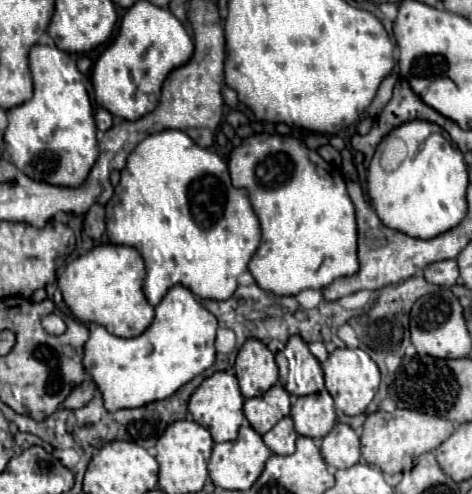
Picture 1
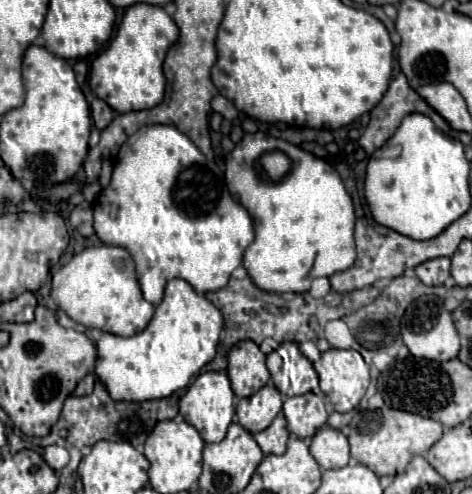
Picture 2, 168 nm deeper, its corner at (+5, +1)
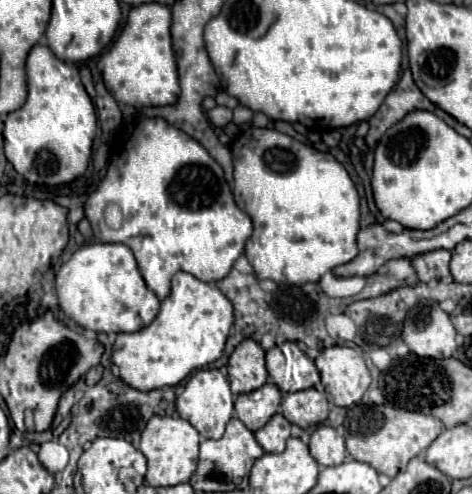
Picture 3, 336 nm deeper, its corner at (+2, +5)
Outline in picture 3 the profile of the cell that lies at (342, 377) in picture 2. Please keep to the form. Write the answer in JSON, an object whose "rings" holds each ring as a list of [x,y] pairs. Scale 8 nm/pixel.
{"rings":[[[333,345],[319,353],[315,365],[321,373],[327,399],[337,407],[351,407],[361,401],[371,383],[369,369],[361,351],[347,345]]]}

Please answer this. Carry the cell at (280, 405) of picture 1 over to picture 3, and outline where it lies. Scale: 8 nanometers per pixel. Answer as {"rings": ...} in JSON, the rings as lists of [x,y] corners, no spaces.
{"rings":[[[265,383],[263,387],[239,395],[235,401],[235,415],[251,431],[259,431],[281,407],[281,391],[275,383]]]}

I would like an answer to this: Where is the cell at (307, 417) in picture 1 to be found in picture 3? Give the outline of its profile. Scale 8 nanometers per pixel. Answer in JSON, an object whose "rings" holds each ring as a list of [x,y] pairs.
{"rings":[[[305,389],[299,393],[287,393],[281,403],[281,413],[289,423],[309,429],[327,419],[329,407],[325,393],[317,389]]]}

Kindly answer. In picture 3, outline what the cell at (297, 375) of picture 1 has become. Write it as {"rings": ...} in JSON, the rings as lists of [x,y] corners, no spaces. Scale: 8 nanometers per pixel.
{"rings":[[[286,342],[281,347],[269,349],[267,371],[283,393],[303,391],[309,387],[323,391],[314,361],[299,349],[296,342]]]}

